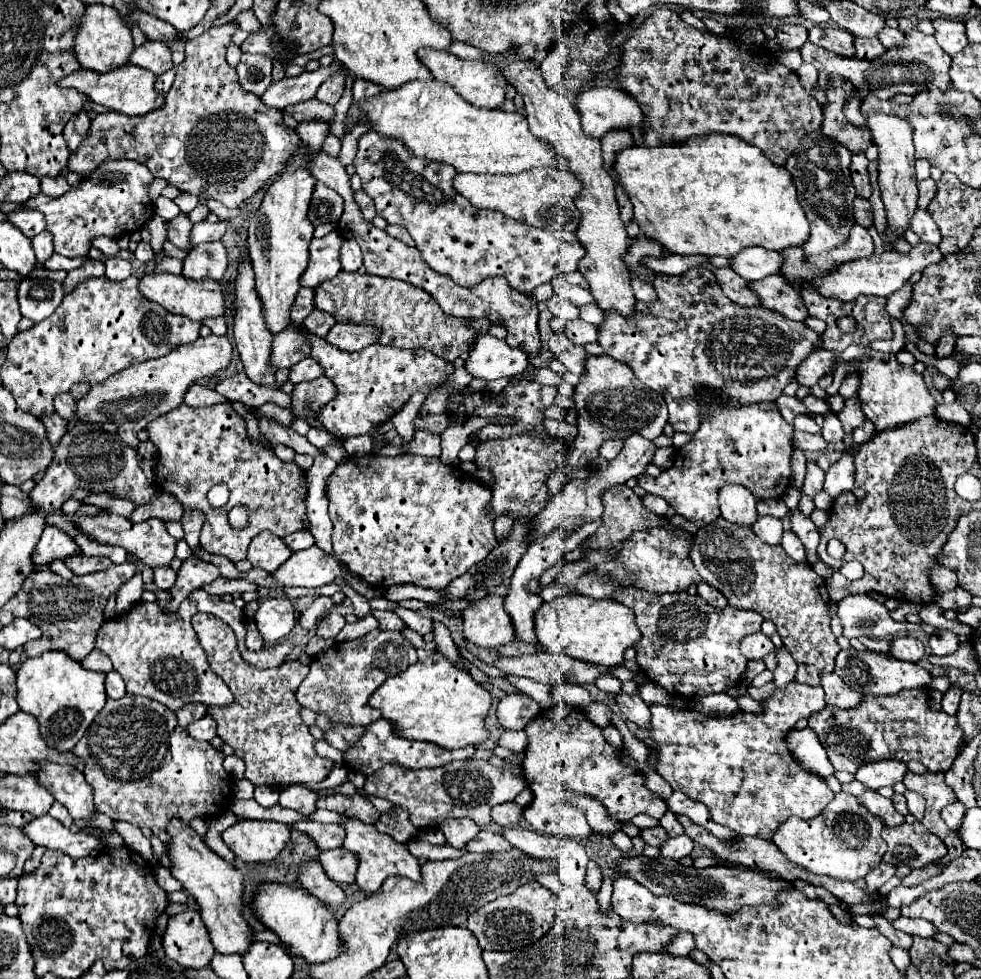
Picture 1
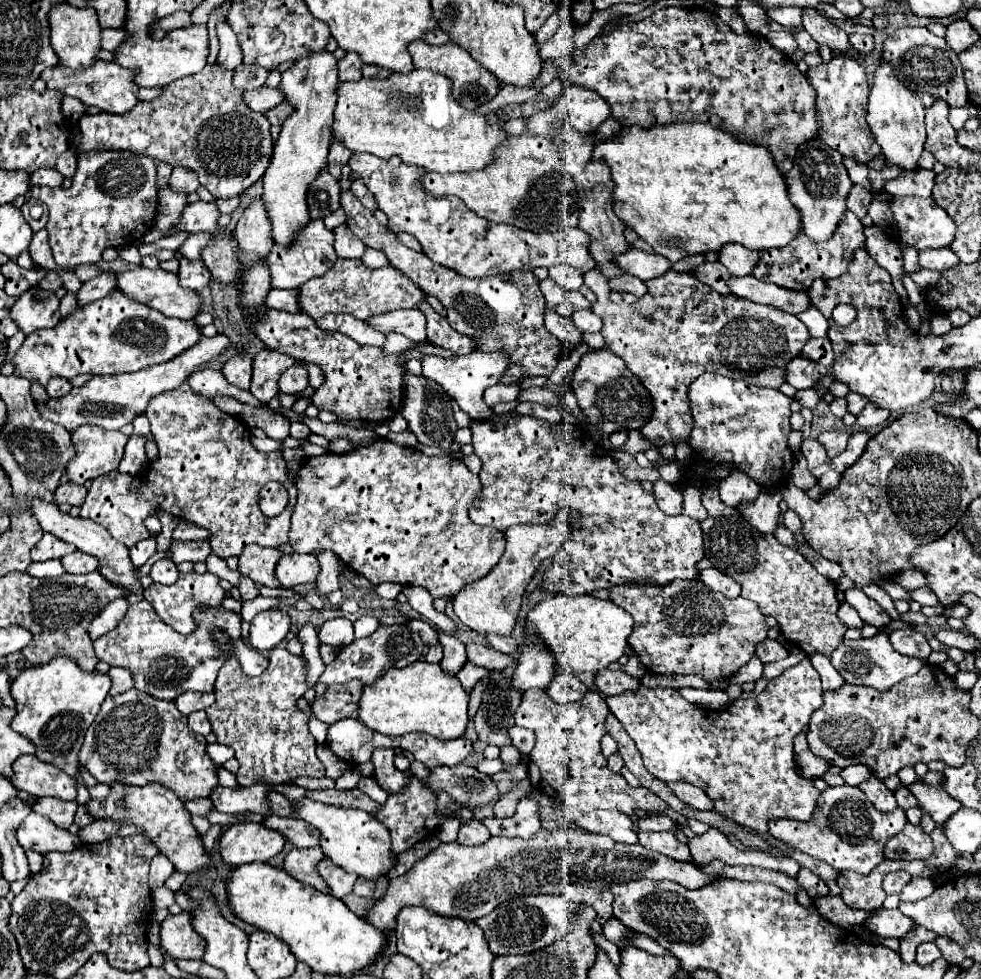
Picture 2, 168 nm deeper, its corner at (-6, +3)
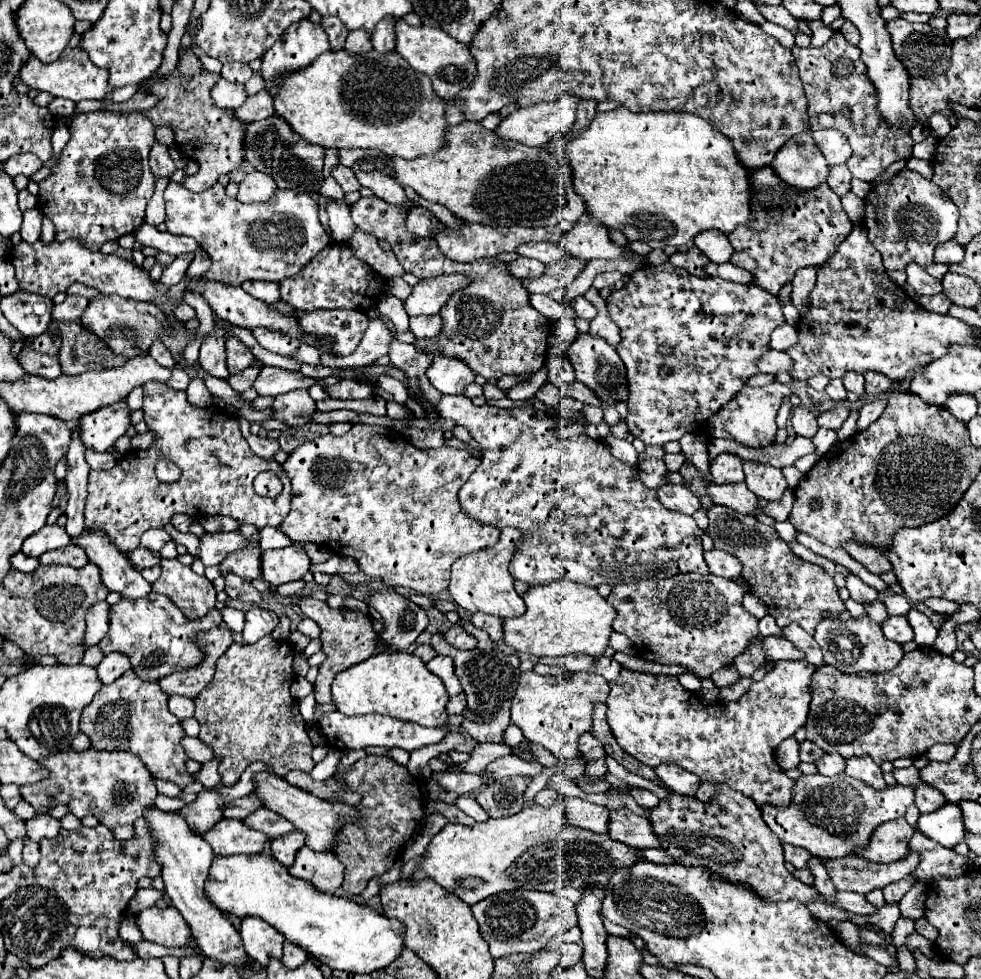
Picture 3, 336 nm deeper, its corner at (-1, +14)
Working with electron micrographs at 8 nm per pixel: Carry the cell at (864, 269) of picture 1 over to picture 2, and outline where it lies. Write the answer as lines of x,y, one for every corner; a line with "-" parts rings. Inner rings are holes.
949,247
947,249
933,249
933,251
919,251
919,267
921,269
945,271
957,263
959,263
959,259

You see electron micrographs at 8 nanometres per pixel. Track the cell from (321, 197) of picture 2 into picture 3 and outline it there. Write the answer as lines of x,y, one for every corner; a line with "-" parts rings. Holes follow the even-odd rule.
270,116
260,122
250,122
244,126
244,160
250,162
256,170
268,172
278,188
308,192
312,198
320,194
322,188
322,166
324,166
324,148
316,144
308,144
300,138
282,118

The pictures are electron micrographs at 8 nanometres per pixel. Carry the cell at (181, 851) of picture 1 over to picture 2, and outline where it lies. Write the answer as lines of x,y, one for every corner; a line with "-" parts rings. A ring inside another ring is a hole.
149,783
145,787
125,787
125,785
113,785
111,795
101,803
97,799
87,801
89,811
97,819
111,819
121,821
127,825
139,825
145,829
145,833
155,841
157,849
167,855
167,859
175,865
175,871
179,873
207,873
213,867
213,857
209,851
205,851
199,831
191,823
191,813
185,809
185,803
177,799
177,795
169,789
165,789
159,783
-
117,801
123,801
123,807
117,807

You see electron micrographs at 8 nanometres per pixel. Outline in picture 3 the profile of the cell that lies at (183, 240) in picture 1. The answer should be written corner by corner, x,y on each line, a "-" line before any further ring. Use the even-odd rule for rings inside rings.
154,142
152,152
150,152
150,168
152,168
154,176
166,176
166,178
172,176
172,172
176,170
176,166
172,162
168,146
164,146
160,142

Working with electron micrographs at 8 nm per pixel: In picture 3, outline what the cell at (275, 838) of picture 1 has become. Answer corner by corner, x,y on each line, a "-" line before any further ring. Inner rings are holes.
222,818
216,822
206,834
200,834
218,856
232,854
258,854
266,844
266,836
262,832
250,830
242,820

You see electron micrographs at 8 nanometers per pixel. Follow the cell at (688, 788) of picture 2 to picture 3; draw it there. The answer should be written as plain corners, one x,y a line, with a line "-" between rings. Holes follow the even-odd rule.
660,764
660,766
656,766
654,772
666,788
670,788
678,794
686,794
686,796
692,796
700,782
700,778
696,778
692,772
686,772
678,764

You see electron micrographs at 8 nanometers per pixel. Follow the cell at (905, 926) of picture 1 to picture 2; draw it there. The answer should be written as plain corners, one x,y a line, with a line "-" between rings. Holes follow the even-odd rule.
883,907
873,913
873,917
867,921
867,925
877,935
897,937
897,939
905,937
915,927
913,919
905,917
899,909
891,909
889,911
889,909
883,909

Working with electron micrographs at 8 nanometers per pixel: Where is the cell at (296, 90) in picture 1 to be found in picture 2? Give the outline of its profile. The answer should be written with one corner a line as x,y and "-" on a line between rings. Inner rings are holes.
259,87
255,91
245,91
245,105
251,107
253,111
267,113
269,109
277,107
279,103
285,101
285,95
279,87

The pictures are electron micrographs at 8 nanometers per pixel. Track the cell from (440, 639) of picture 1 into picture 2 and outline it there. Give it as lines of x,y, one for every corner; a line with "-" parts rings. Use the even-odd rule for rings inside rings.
465,661
465,667
461,667
461,673
457,673
457,677
461,679
461,685
467,689
467,693
471,693
477,679
485,677
487,673
489,673
489,669
483,669
483,667
473,665
471,661

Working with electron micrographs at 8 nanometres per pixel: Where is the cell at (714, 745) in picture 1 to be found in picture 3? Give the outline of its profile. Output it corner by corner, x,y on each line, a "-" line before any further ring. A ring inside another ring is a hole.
780,660
776,666
764,676
760,682
752,682
748,692
732,702
732,704
704,704
698,700
696,694
684,690
676,676
664,674
644,674
634,670
622,670
618,680
608,682
610,694
606,700
606,720
608,726
624,752
640,760
642,764
656,768
658,764
678,764
688,772
696,774
702,784
696,790
696,798
708,802
714,796
714,784
728,784
732,790
742,792
744,796
752,798
758,806
774,804
774,806
788,806
792,798
792,780
778,768
774,760
774,752
782,740
794,736
798,728
806,724
808,704
810,704
810,678
816,666
808,664
806,660

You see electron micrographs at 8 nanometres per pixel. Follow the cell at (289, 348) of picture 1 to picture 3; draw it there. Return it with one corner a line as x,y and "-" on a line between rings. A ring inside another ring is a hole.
254,362
254,364
252,364
250,368
246,368
244,372
230,374
226,382
232,386
232,390
236,390
236,392
244,392
244,390
252,388
252,382
256,380
256,376
258,376
260,368
262,368
262,364
260,364
260,362

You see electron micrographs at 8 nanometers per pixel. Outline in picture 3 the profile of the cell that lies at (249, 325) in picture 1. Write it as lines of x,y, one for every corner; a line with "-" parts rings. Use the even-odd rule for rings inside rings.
250,172
242,182
238,190
238,200
240,202
266,202
272,198
276,192
276,182
272,176
264,172

